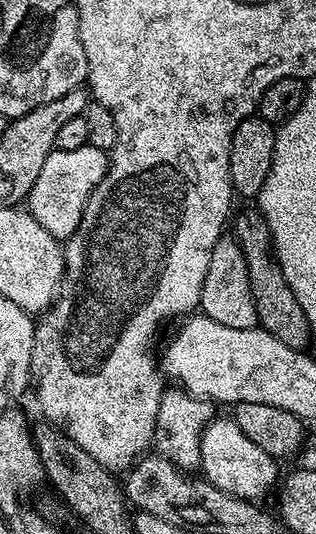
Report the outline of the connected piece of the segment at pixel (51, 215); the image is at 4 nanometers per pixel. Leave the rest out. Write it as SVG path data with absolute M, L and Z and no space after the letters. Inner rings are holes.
M90 146L81 150L51 151L49 158L45 158L45 166L41 166L41 174L37 174L37 182L33 182L31 193L26 198L26 211L37 218L37 222L41 222L41 226L45 226L45 230L49 230L49 234L53 234L56 240L67 241L79 228L93 190L105 178L108 159L108 153Z

